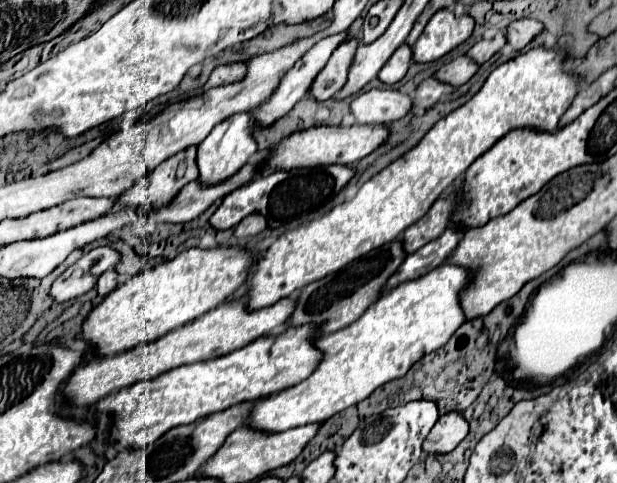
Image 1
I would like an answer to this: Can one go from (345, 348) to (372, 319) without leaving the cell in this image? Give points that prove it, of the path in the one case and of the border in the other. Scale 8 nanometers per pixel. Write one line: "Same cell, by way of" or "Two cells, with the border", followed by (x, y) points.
Same cell, by way of (354, 348)

